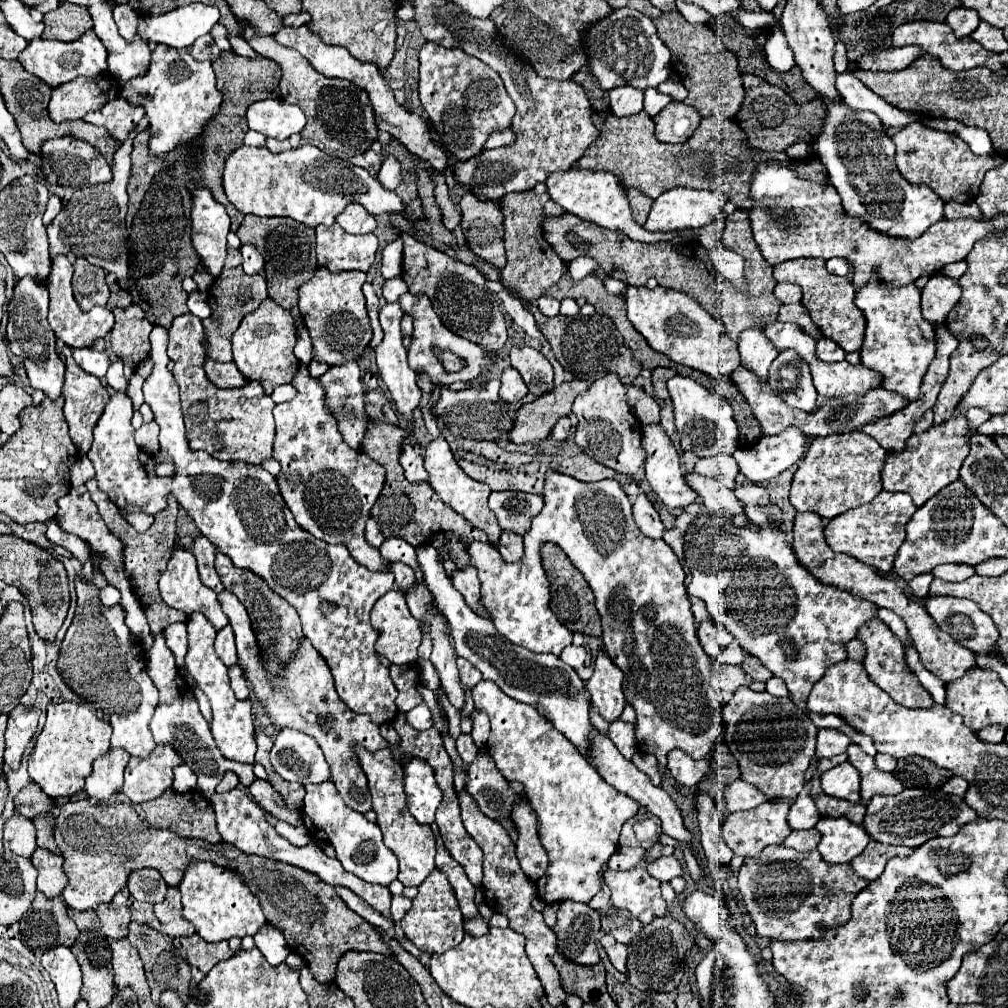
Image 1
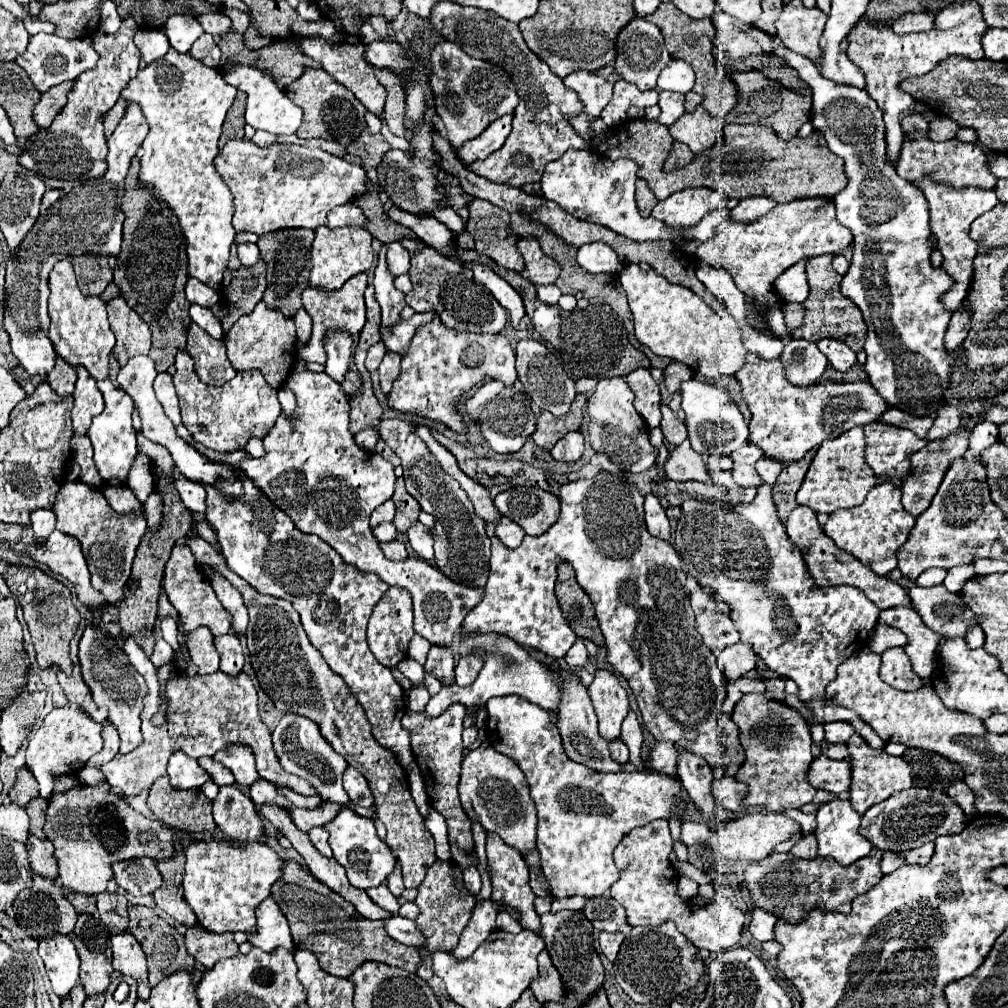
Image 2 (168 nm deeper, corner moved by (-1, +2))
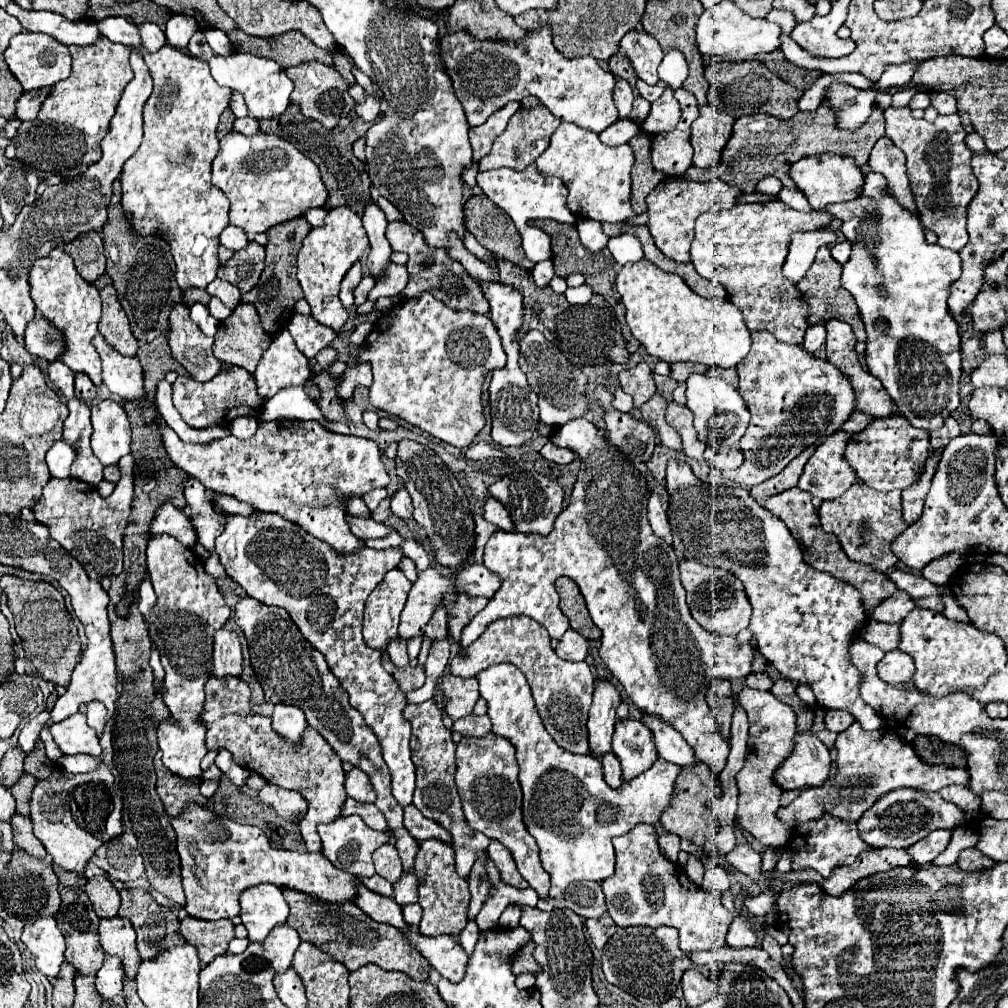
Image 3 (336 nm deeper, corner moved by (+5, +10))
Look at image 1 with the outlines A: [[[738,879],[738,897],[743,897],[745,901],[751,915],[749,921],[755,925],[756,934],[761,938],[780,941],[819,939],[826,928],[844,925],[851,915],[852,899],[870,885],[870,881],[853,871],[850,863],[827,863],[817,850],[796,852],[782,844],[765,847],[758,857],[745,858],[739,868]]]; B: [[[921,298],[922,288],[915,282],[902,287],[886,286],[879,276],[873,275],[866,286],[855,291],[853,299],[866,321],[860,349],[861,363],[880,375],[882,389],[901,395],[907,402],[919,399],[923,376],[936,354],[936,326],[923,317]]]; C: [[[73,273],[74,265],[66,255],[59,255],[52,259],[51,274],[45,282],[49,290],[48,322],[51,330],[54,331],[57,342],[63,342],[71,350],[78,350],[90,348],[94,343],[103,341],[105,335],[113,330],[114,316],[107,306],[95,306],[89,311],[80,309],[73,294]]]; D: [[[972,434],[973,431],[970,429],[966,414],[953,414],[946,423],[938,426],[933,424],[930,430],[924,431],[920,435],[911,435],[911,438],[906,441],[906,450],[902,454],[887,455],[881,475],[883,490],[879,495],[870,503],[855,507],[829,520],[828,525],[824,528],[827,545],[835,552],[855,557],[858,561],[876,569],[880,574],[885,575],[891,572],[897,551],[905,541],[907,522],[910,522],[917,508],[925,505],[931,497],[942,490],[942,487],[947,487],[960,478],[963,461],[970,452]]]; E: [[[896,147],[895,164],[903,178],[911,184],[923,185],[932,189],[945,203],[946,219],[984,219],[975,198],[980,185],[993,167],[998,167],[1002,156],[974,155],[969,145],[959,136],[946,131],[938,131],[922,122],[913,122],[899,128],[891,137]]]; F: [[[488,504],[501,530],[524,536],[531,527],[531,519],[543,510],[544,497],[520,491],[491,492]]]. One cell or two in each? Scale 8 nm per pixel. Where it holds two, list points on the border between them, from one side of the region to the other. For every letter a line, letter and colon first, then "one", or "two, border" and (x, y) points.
A: one
B: one
C: one
D: two, border (883, 490), (905, 492), (917, 507)
E: two, border (973, 202), (954, 199), (945, 203)
F: one

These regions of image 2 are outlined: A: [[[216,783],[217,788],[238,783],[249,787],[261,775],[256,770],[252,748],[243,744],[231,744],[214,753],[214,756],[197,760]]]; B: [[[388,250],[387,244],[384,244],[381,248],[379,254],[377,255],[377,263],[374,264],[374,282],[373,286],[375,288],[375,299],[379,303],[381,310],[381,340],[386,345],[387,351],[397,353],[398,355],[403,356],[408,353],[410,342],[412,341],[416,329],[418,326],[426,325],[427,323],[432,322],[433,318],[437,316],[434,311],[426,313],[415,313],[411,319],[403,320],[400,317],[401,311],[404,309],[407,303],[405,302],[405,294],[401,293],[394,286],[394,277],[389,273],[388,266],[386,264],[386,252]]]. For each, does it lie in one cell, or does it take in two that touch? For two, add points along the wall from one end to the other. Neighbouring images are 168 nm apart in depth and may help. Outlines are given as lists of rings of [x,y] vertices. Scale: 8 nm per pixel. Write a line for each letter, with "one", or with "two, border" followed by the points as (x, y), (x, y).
A: two, border (213, 756), (215, 760), (220, 761), (231, 772), (237, 782)
B: two, border (402, 319), (391, 328), (381, 330)

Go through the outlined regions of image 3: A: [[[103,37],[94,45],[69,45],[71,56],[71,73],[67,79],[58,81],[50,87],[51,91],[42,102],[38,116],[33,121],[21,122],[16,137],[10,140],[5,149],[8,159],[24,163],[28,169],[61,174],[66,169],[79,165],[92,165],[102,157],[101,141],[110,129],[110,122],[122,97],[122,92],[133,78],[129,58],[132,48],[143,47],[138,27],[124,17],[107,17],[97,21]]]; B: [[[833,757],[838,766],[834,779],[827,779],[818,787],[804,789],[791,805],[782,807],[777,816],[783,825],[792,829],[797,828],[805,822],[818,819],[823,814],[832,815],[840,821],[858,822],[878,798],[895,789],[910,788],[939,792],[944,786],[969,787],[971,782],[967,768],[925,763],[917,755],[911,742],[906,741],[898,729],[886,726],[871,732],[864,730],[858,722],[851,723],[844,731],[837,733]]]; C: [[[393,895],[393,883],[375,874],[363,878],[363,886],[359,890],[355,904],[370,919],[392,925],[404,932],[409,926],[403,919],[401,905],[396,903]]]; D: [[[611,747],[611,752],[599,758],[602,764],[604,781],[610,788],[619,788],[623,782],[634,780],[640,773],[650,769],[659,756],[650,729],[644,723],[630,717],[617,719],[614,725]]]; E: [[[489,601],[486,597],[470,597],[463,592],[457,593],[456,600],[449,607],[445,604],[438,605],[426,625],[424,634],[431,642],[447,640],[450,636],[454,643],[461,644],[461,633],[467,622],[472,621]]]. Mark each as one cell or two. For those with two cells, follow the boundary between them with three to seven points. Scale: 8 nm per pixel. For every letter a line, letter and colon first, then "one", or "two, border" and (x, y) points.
A: two, border (103, 36), (105, 35), (112, 41), (126, 44), (131, 48)
B: one
C: two, border (363, 886), (383, 896), (392, 898)
D: two, border (611, 751), (619, 762), (622, 782)
E: two, border (448, 607), (446, 609), (448, 635)

